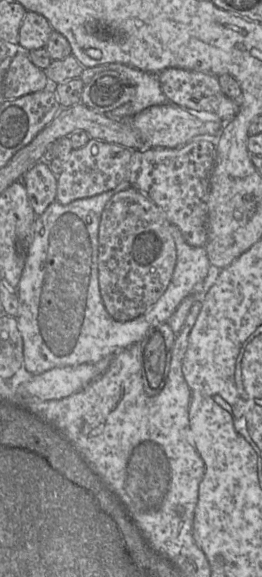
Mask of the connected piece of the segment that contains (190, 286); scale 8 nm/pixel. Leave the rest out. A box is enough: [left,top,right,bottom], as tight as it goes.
[16,180,211,376]

